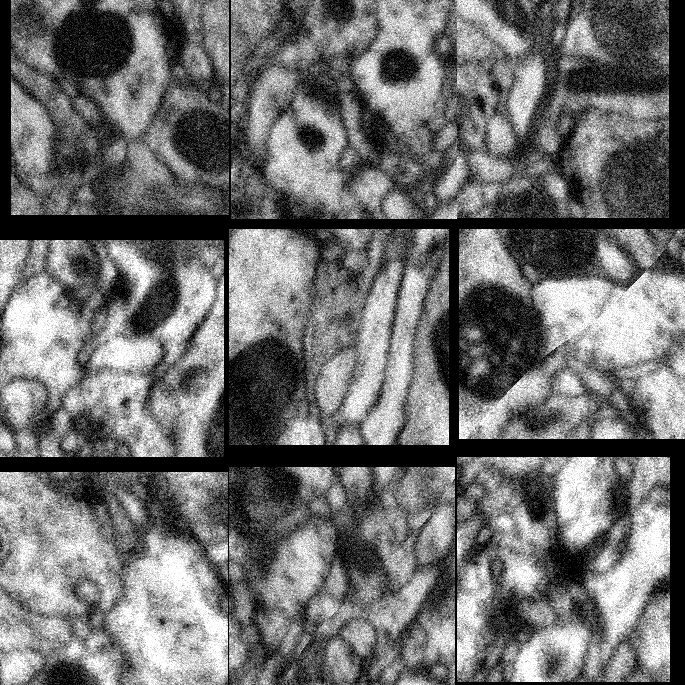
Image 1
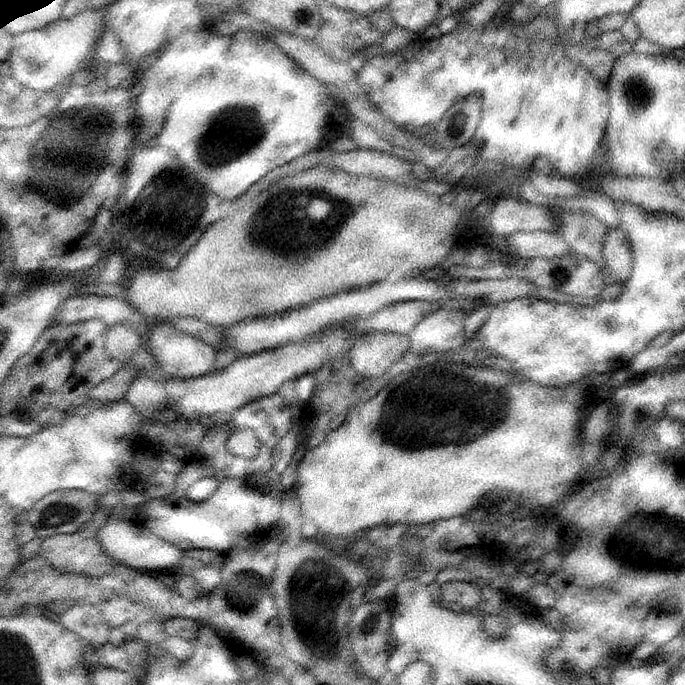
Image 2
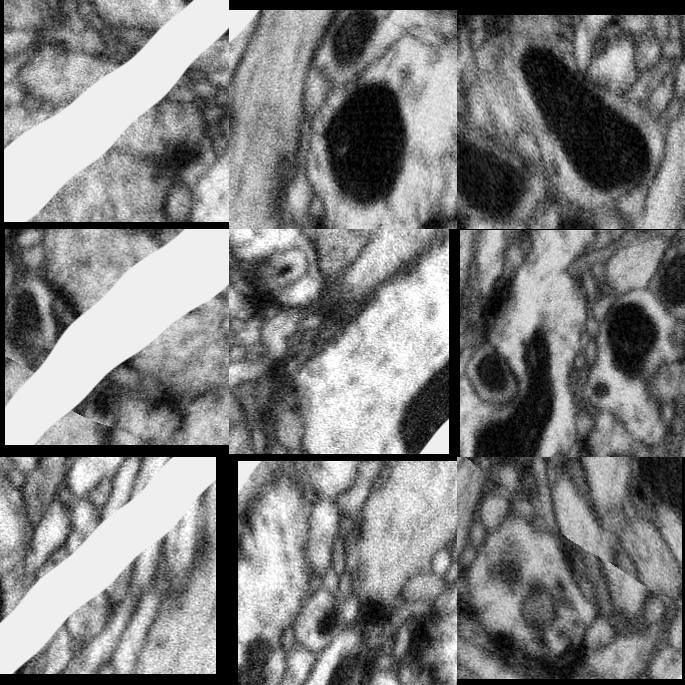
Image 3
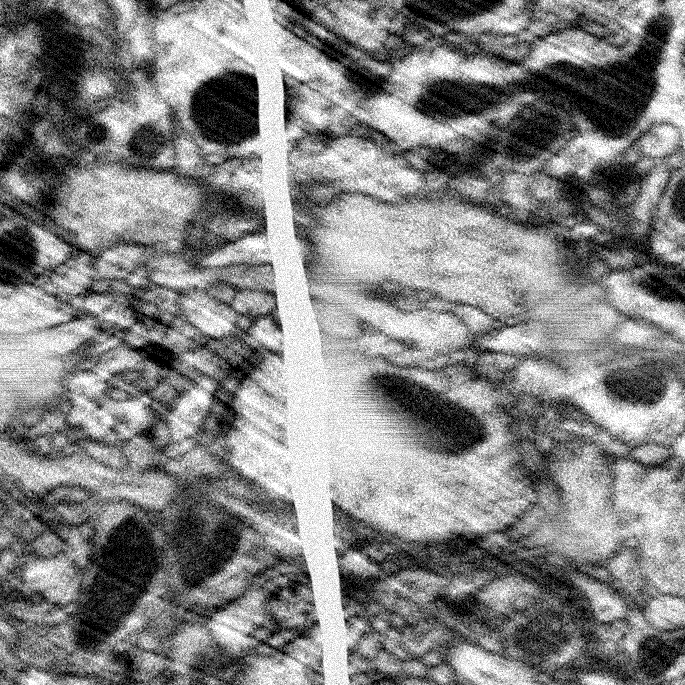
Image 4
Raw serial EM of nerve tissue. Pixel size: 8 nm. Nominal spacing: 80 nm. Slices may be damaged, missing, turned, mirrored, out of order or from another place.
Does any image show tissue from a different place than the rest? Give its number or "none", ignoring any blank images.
none

